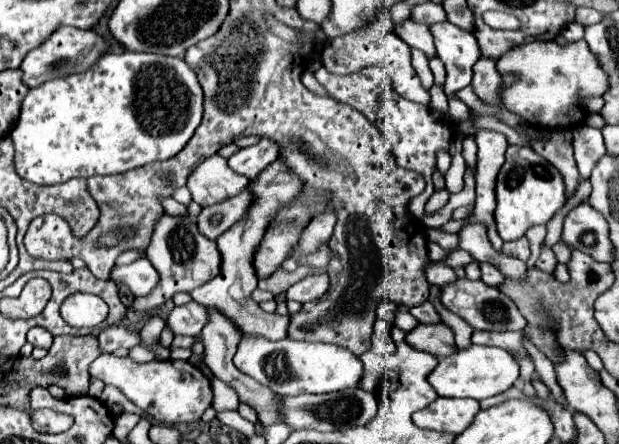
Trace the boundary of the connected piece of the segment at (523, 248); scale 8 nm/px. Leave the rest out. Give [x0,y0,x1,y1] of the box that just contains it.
[502,238,530,262]

